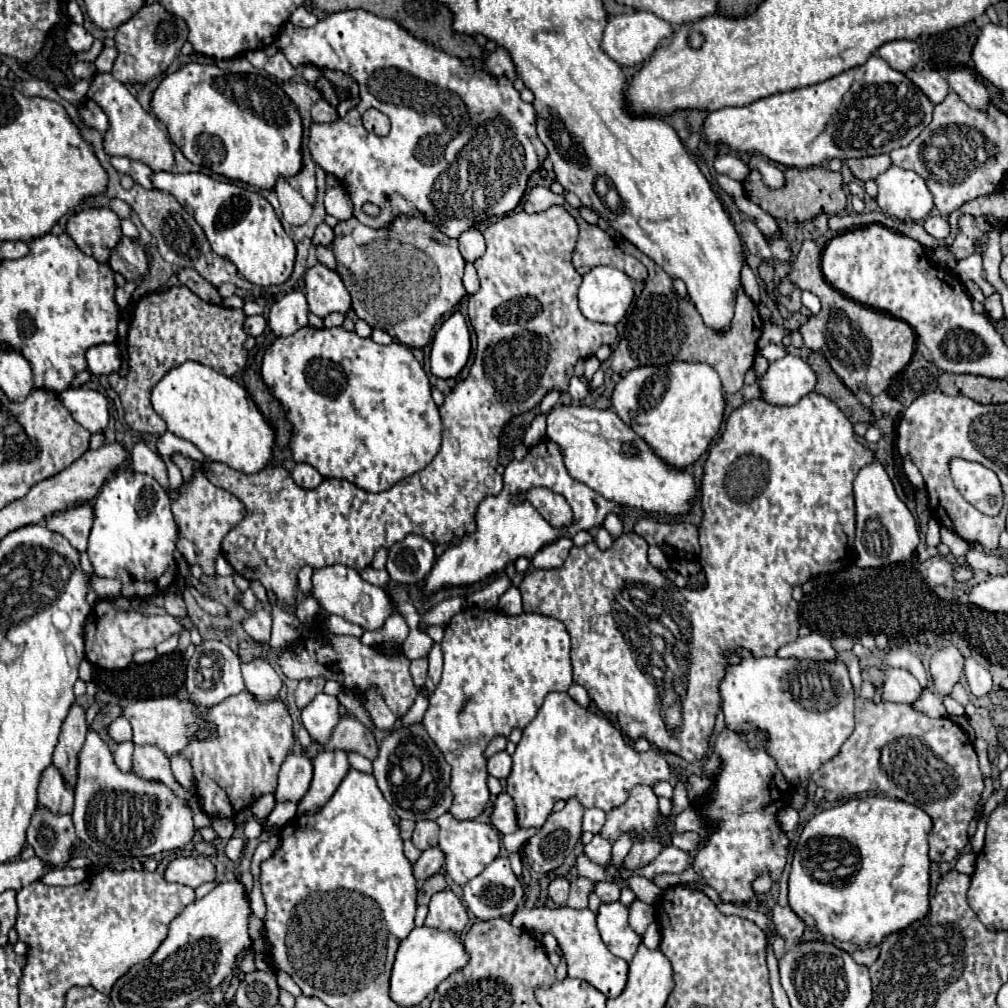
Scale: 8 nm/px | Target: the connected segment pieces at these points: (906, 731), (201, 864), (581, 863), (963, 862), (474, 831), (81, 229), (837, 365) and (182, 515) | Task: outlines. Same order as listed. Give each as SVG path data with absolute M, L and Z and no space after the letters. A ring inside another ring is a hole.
M857 697L855 703L855 729L851 737L841 745L841 753L837 753L837 757L829 759L821 769L817 769L817 773L813 773L813 781L825 789L827 801L845 801L863 791L881 791L887 797L899 797L907 803L919 805L933 819L933 831L929 833L929 857L937 863L955 859L969 843L969 823L985 789L977 765L977 753L959 725L947 717L931 719L905 703L873 703L863 697Z
M179 857L169 863L169 867L163 873L165 881L169 883L183 883L189 887L199 887L201 883L215 881L215 867L213 863L205 857Z
M585 853L577 855L575 867L577 867L577 873L583 875L583 877L587 877L587 879L593 879L593 881L613 881L613 877L607 875L605 869L599 867L597 863L593 863Z
M972 852L960 856L957 859L955 870L959 873L963 873L970 876L975 871L976 858L977 855Z
M445 813L445 815L437 817L437 825L441 829L439 831L439 849L445 855L445 871L457 885L465 885L467 881L477 877L499 855L499 849L501 849L499 833L489 823L457 821L451 813Z
M93 207L73 213L67 219L65 231L85 255L95 257L101 263L109 261L111 249L121 239L119 217L109 207Z
M805 241L801 245L801 251L797 259L791 263L791 271L779 281L777 291L780 295L787 296L793 289L807 290L815 293L821 301L821 311L807 319L799 327L799 333L803 335L805 347L811 351L819 351L829 361L831 369L837 373L837 377L845 383L847 389L853 393L865 389L871 397L883 393L891 381L891 377L907 367L911 361L911 355L915 351L915 333L913 329L899 319L893 319L885 313L879 313L875 309L869 309L861 303L855 303L835 291L821 273L821 249L813 241ZM875 367L881 375L879 383L867 381L867 369Z
M195 473L191 483L183 483L179 497L171 505L175 521L183 533L177 541L177 549L183 553L189 565L201 565L205 575L215 575L215 557L221 553L221 541L231 527L235 527L245 517L245 507L241 501L227 493L225 489L215 487L203 473Z

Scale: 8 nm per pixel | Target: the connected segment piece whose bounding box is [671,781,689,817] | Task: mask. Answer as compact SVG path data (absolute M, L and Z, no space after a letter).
M679 781L675 791L673 791L673 813L671 813L671 817L679 815L687 805L689 805L689 799L687 799L687 793L685 793L685 785Z

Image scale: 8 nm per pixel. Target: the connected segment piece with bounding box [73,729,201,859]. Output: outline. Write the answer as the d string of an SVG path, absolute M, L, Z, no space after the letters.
M89 729L87 741L79 753L73 825L79 841L83 841L95 855L105 859L131 855L149 857L161 851L181 849L193 839L195 811L201 811L197 797L193 797L193 807L187 807L167 785L145 781L135 773L121 773L107 743L99 733Z

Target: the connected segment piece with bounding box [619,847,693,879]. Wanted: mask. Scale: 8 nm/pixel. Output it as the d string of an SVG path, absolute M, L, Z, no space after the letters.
M665 847L659 857L647 865L645 869L639 871L629 871L623 865L619 865L619 875L621 877L631 877L631 875L643 875L647 879L653 879L659 873L681 873L693 865L693 857L687 851L681 851L677 847Z

